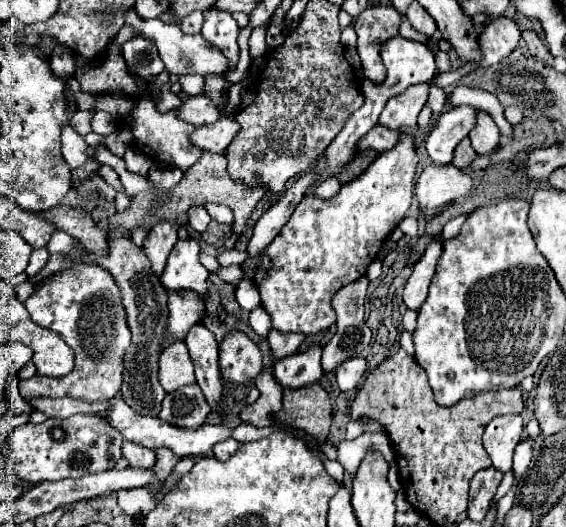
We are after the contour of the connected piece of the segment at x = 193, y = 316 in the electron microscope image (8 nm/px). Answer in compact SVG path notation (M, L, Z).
M168 293L168 307L170 307L170 319L168 329L164 337L164 347L168 345L168 339L184 339L188 335L188 329L200 321L204 313L204 303L194 293Z

